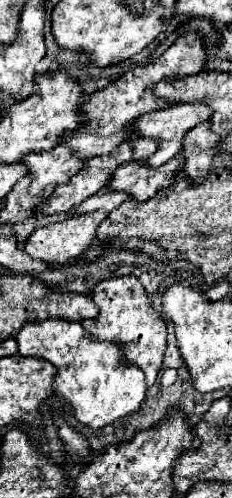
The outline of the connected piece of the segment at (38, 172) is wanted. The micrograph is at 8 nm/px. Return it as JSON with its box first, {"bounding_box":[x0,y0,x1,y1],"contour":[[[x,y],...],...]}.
{"bounding_box":[23,143,85,195],"contour":[[[59,143],[51,151],[29,153],[23,161],[29,165],[29,173],[33,173],[33,183],[29,187],[31,195],[65,183],[75,171],[85,165],[85,159],[77,157],[67,143]]]}

